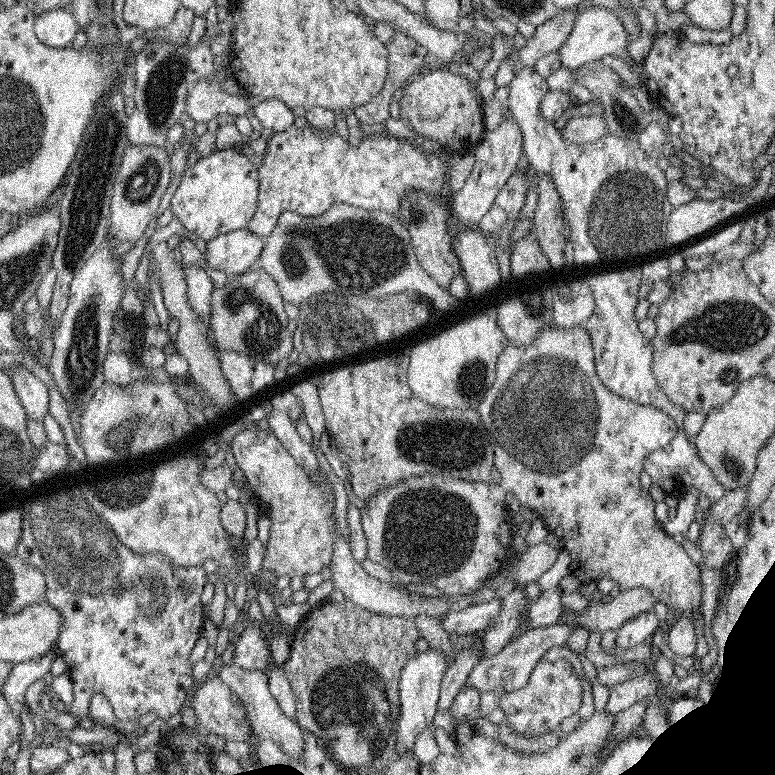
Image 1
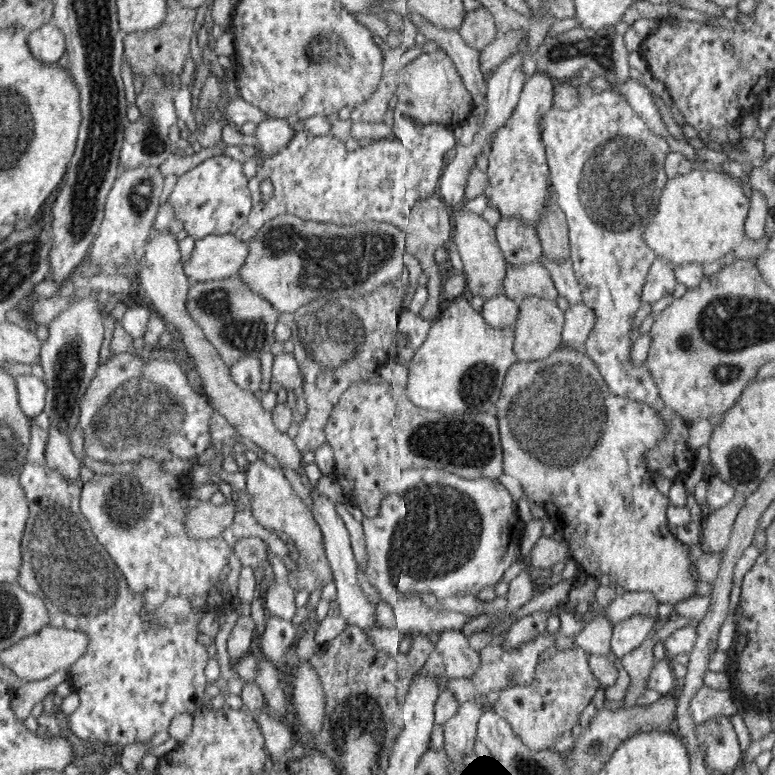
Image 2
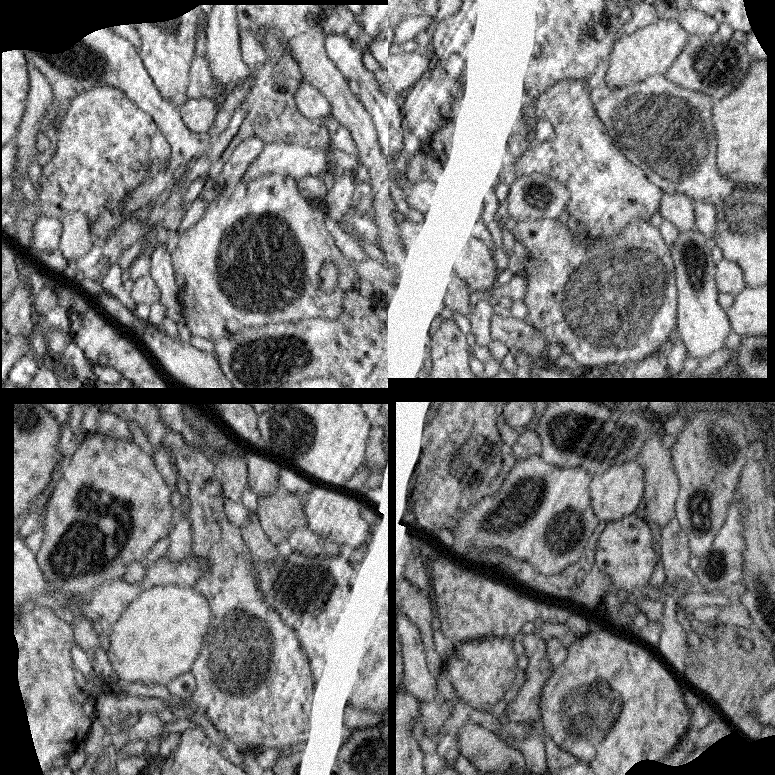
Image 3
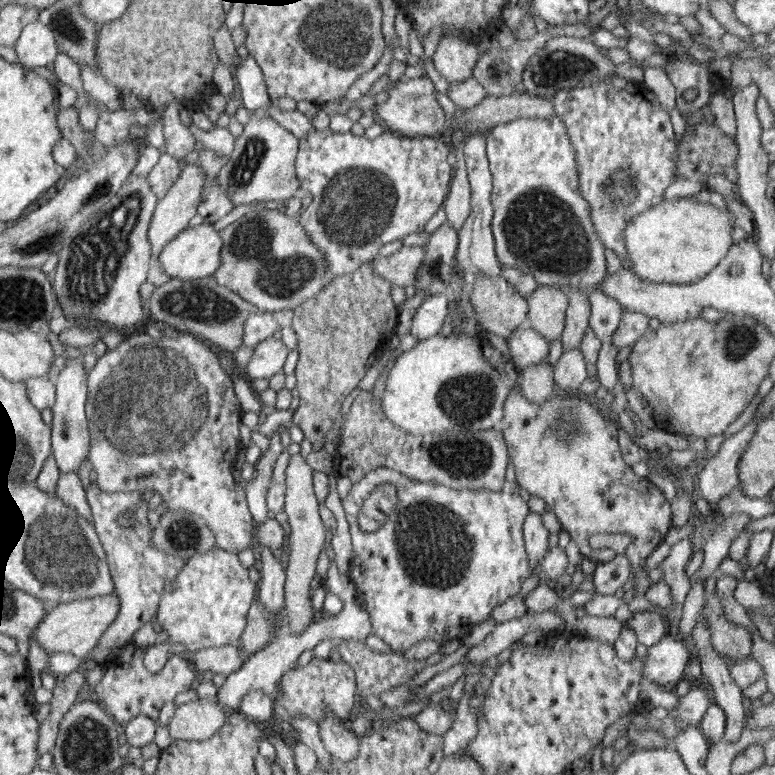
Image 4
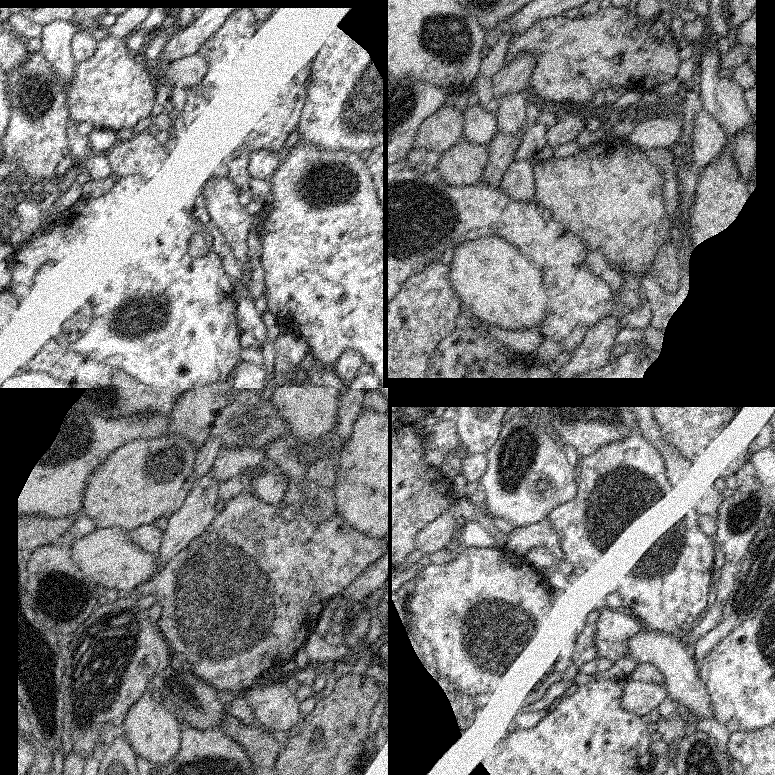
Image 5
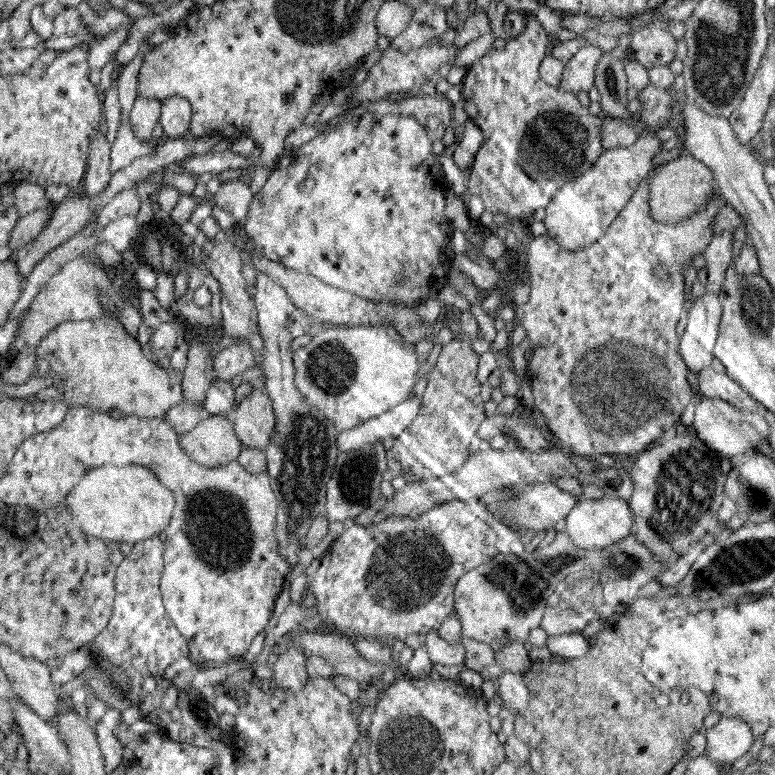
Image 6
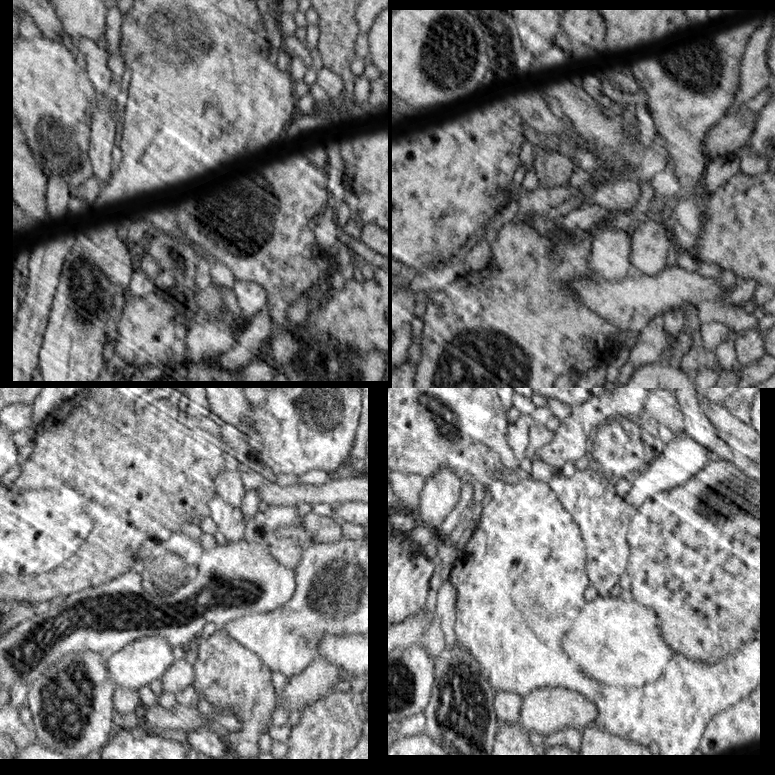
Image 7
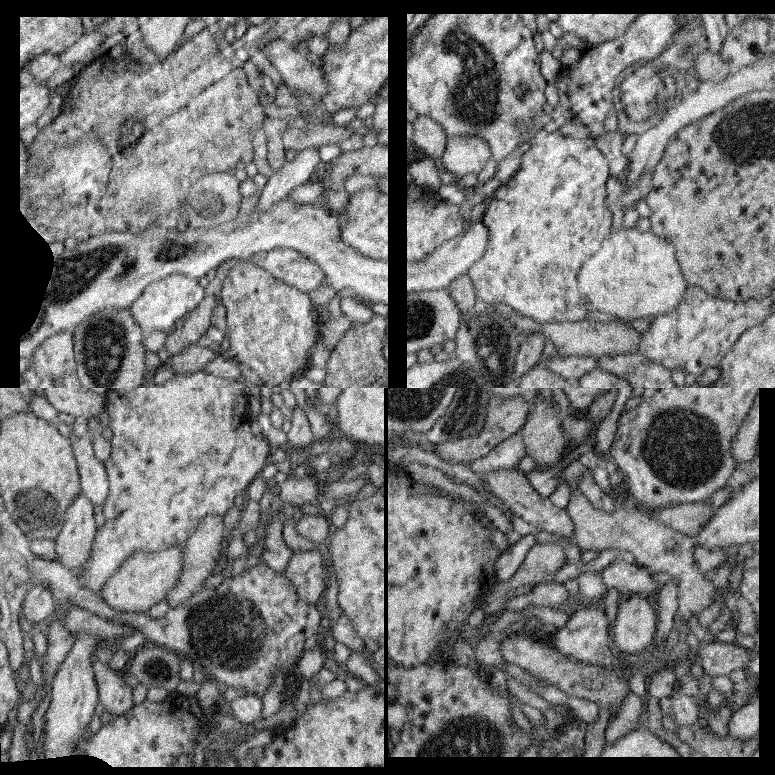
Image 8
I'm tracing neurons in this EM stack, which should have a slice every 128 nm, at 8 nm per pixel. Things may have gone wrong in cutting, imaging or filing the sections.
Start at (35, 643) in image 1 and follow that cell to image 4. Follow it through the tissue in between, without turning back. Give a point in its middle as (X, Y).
(77, 628)

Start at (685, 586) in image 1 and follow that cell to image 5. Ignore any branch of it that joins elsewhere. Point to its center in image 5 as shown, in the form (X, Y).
(576, 59)

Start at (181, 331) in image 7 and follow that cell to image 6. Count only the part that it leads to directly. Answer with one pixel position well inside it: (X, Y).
(652, 45)

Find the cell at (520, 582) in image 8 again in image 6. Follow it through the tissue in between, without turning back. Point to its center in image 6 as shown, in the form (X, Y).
(234, 198)

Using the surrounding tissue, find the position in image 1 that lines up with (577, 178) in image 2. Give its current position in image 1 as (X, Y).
(586, 213)

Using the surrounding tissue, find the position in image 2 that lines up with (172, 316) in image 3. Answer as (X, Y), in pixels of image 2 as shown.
(534, 516)

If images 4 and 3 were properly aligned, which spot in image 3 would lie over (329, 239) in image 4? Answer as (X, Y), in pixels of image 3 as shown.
(503, 545)

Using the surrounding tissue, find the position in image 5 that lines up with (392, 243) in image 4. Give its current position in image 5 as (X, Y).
(696, 526)

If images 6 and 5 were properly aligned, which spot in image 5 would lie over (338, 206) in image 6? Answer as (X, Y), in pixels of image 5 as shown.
(168, 309)

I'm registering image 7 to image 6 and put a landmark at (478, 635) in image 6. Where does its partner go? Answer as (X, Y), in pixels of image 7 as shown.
(261, 529)

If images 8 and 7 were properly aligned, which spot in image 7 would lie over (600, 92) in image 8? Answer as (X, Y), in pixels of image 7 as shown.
(568, 451)

